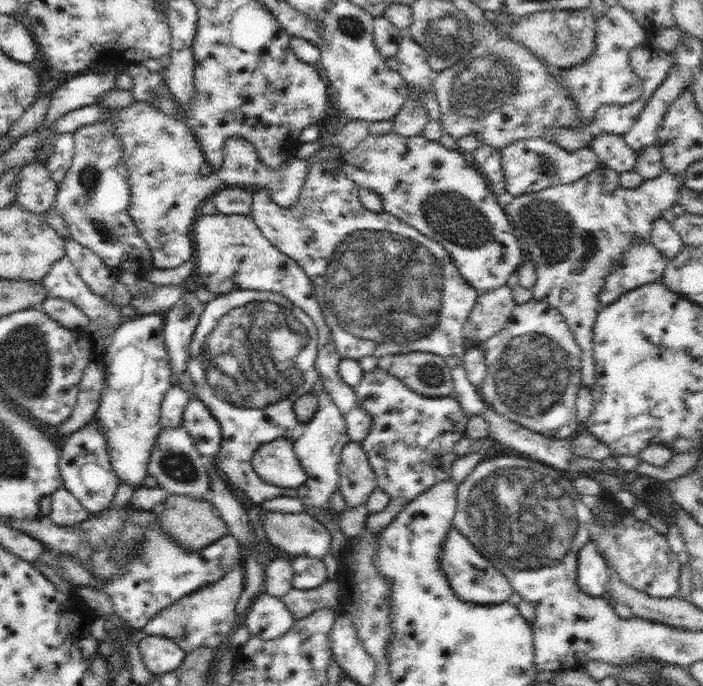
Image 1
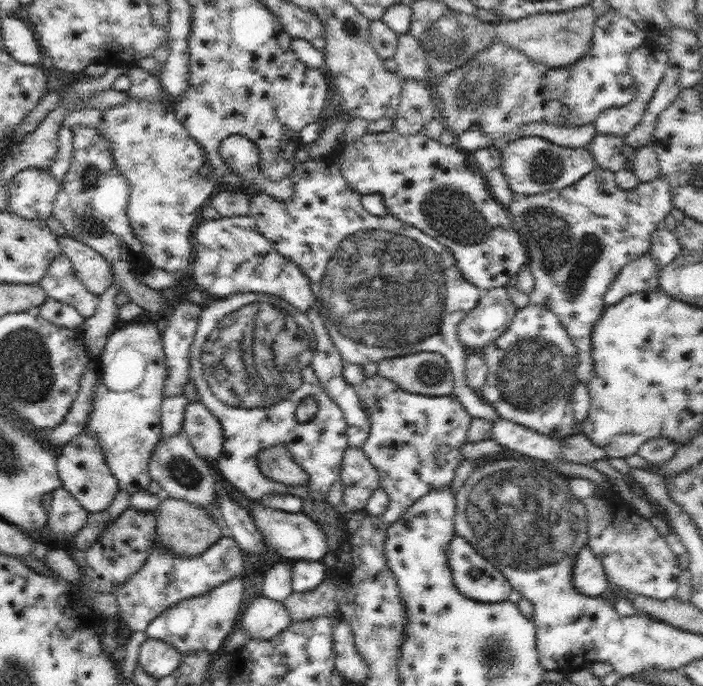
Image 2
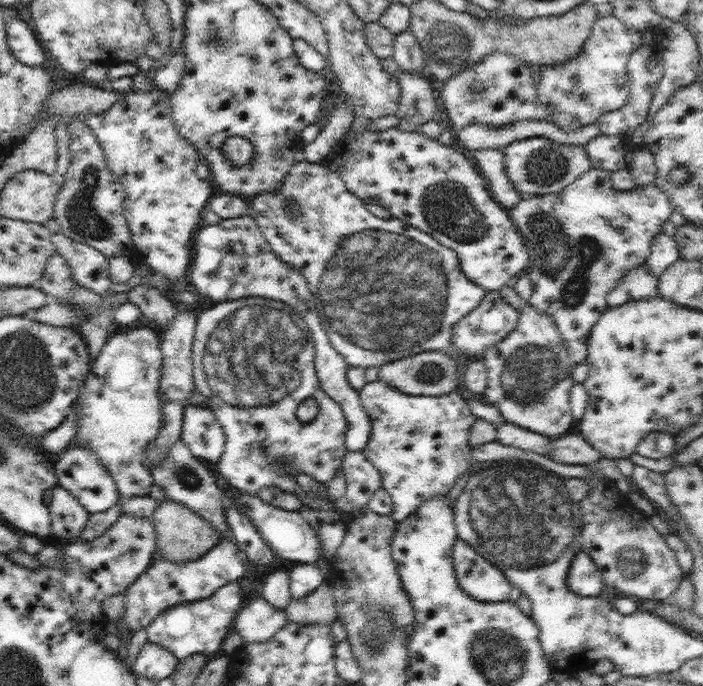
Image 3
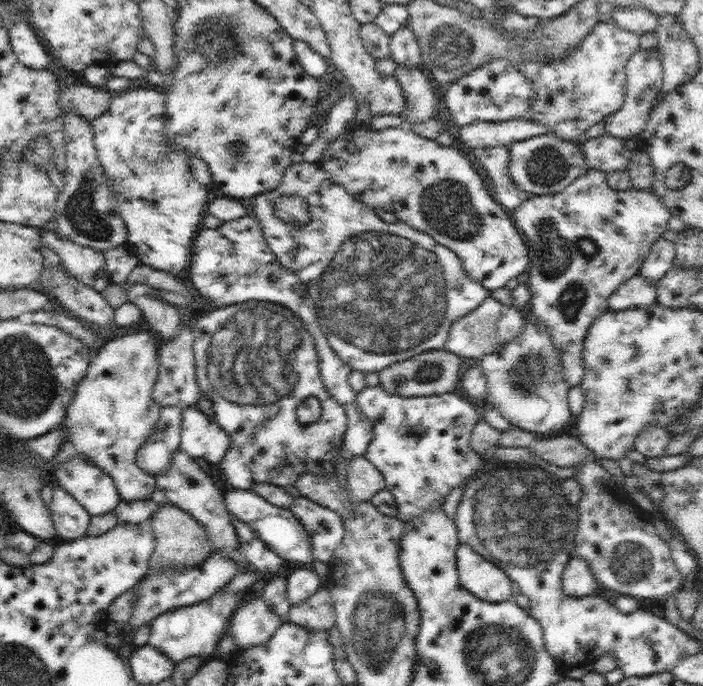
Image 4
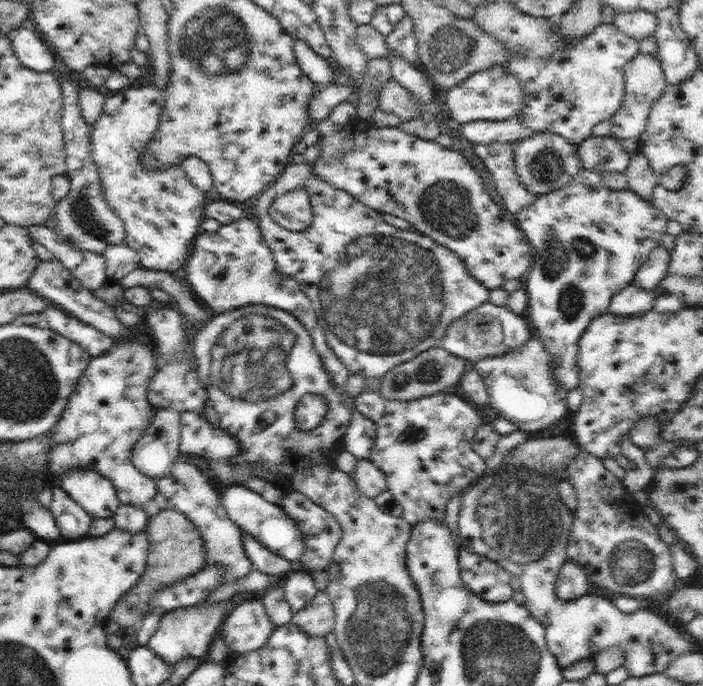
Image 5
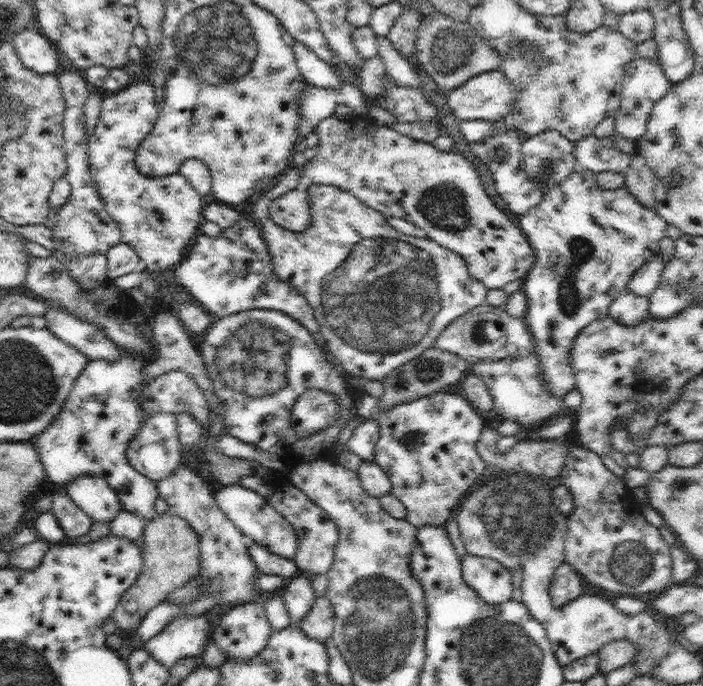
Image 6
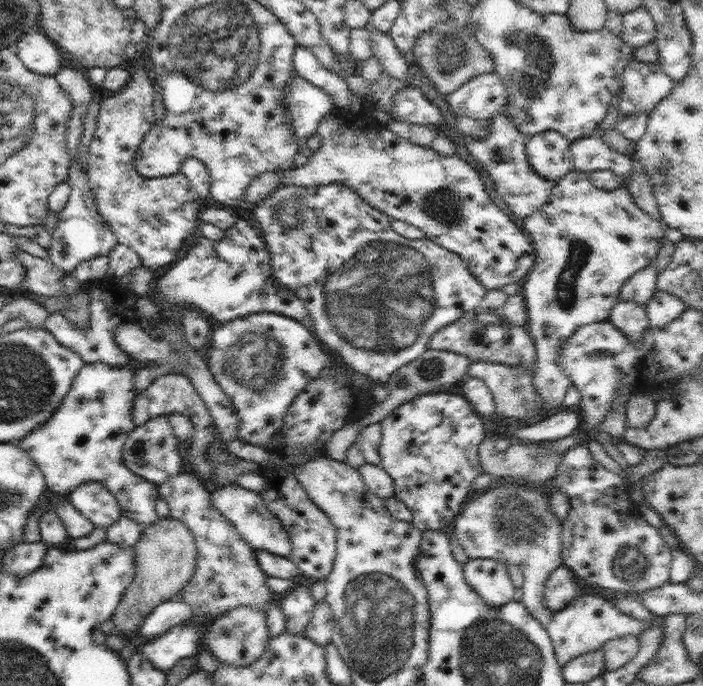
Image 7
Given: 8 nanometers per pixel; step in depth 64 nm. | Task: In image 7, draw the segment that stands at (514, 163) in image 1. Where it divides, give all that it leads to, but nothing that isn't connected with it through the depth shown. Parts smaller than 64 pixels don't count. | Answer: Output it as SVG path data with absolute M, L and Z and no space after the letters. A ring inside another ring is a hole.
M541 132L528 137L526 157L540 176L554 181L573 169L570 146L562 133Z

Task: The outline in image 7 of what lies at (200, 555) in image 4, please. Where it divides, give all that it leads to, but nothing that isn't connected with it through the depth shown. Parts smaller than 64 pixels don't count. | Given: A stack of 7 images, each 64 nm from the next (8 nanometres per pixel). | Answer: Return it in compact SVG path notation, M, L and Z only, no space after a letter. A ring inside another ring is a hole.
M173 517L158 518L156 523L146 526L142 530L142 536L140 536L140 540L138 540L134 548L136 572L111 619L118 630L127 634L137 633L142 623L146 621L148 614L152 613L158 604L176 599L178 594L181 595L184 585L191 580L192 575L195 573L196 556L198 554L196 541L194 541L190 529Z

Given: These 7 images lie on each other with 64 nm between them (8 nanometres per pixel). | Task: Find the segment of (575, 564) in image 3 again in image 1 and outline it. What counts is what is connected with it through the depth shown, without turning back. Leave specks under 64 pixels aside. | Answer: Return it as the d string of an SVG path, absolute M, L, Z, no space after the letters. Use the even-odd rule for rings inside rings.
M588 542L579 551L577 564L577 583L582 592L593 597L607 590L609 566L606 559L596 549L596 542Z

